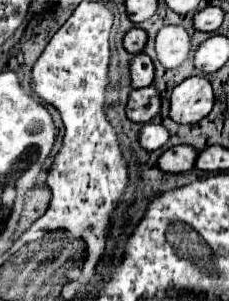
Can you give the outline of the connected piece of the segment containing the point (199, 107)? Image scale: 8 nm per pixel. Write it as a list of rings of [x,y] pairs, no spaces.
[[[192,76],[172,90],[170,118],[178,124],[196,124],[210,114],[212,106],[212,84],[204,76]]]

